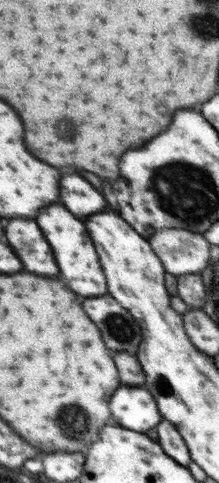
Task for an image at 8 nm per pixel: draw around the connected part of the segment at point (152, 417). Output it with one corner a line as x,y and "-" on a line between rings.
124,385
114,392
114,420
124,428
147,433
160,422
159,406
148,390
133,385

